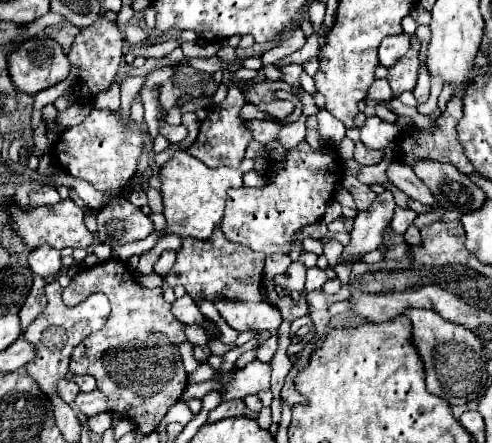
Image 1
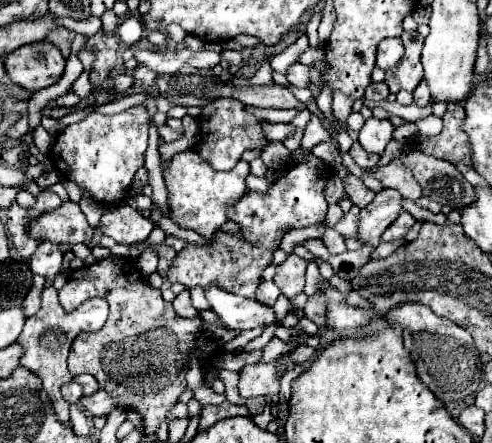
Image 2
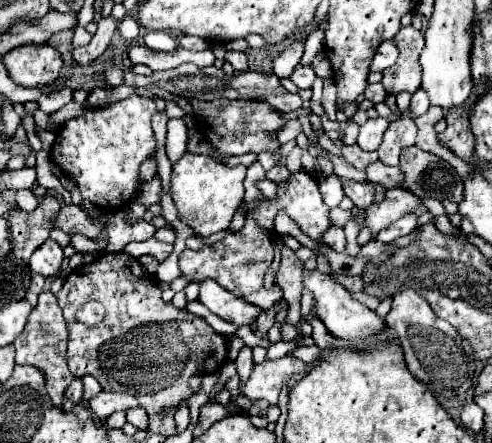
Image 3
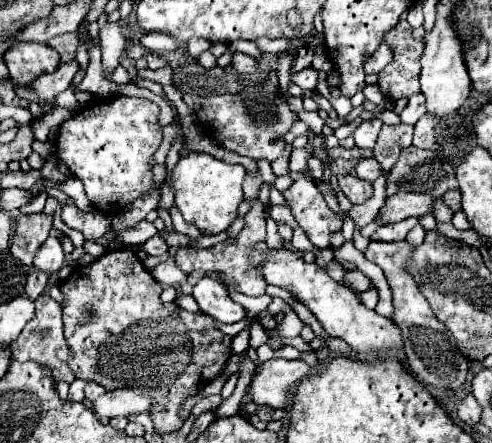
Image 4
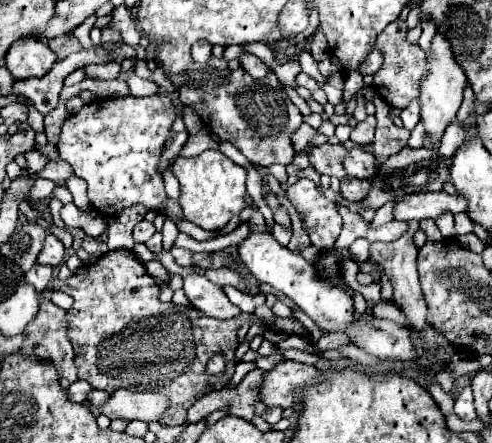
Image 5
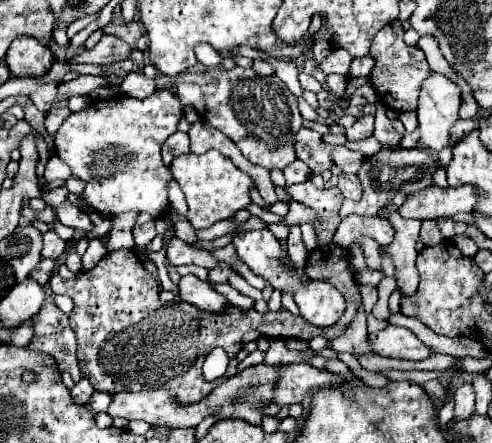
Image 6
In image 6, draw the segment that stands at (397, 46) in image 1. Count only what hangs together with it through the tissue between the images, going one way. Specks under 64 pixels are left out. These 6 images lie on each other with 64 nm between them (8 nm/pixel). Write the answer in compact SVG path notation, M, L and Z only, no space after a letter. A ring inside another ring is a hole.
M372 56L354 58L348 76L370 76L370 70L372 70L372 68L374 68L374 58L372 58Z

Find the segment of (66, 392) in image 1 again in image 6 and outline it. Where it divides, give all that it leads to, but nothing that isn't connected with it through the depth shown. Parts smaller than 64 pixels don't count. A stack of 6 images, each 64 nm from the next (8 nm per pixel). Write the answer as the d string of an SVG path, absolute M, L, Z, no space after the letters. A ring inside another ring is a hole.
M82 378L80 382L74 384L74 388L70 390L70 394L72 394L72 398L74 398L76 404L88 404L90 398L92 398L92 394L94 394L92 382L88 378Z

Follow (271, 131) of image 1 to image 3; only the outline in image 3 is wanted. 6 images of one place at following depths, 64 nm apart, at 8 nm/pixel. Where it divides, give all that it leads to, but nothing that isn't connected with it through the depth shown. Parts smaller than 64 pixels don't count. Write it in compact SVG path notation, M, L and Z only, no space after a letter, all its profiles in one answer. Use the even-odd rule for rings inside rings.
M294 118L294 120L288 120L288 124L278 132L278 140L280 140L280 144L290 142L290 140L294 140L300 132L302 132L302 124L300 124L296 118Z

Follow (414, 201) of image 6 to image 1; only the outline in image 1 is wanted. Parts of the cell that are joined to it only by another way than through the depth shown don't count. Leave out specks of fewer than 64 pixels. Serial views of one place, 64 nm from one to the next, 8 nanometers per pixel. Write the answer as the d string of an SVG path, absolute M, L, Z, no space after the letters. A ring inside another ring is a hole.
M384 190L376 196L372 206L368 210L358 212L354 218L354 230L352 230L352 242L344 248L342 258L354 258L364 256L372 250L376 250L382 244L384 230L392 220L392 212L396 208L394 196L390 190Z

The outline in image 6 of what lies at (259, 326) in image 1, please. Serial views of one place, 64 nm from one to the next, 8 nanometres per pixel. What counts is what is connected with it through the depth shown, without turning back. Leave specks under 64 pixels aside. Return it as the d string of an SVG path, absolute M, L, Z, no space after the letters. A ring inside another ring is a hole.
M194 274L180 278L178 296L182 302L188 302L206 312L222 312L228 304L228 300L222 294L214 292L208 282L198 280Z

